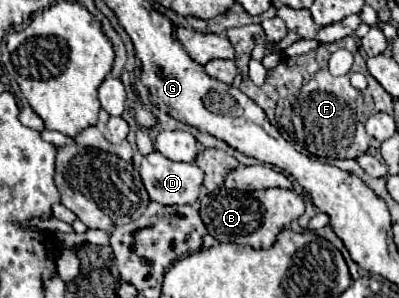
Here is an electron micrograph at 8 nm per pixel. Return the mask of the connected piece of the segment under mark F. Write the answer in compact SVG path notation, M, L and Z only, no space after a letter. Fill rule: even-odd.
M345 37L341 41L335 41L331 45L321 45L313 51L307 53L307 61L311 65L317 65L317 73L313 73L313 77L309 77L309 81L305 81L305 85L301 85L301 93L297 97L299 105L301 105L301 115L303 115L303 123L305 123L305 143L309 153L323 157L323 159L357 159L359 155L363 155L369 149L369 137L365 133L365 125L361 123L361 109L365 105L361 105L359 101L363 99L363 93L357 91L355 87L351 87L349 83L349 75L343 77L333 77L327 69L327 61L329 55L337 49L347 49L355 55L355 63L353 63L353 71L361 71L367 75L369 85L379 85L365 67L365 59L357 53L357 41L353 37Z

